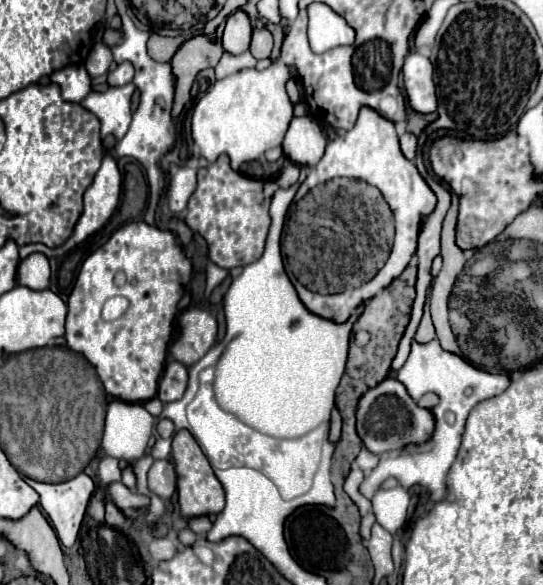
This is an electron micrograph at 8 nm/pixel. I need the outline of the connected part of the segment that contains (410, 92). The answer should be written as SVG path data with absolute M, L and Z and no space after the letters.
M411 52L403 64L403 80L409 104L415 112L427 114L437 108L435 98L435 82L433 82L433 66L429 58Z

